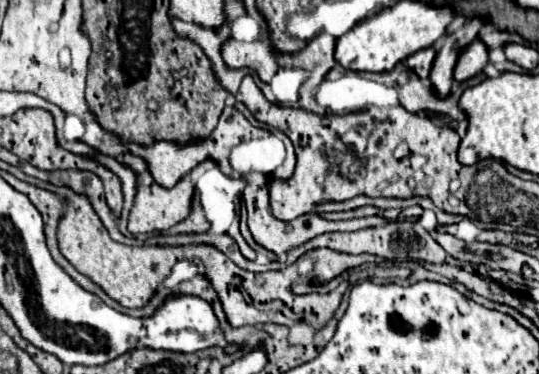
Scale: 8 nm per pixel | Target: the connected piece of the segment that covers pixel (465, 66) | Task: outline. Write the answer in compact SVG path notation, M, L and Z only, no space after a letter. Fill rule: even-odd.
M475 39L465 51L461 51L453 75L457 81L467 81L477 73L481 73L487 63L489 63L489 47L481 39Z

